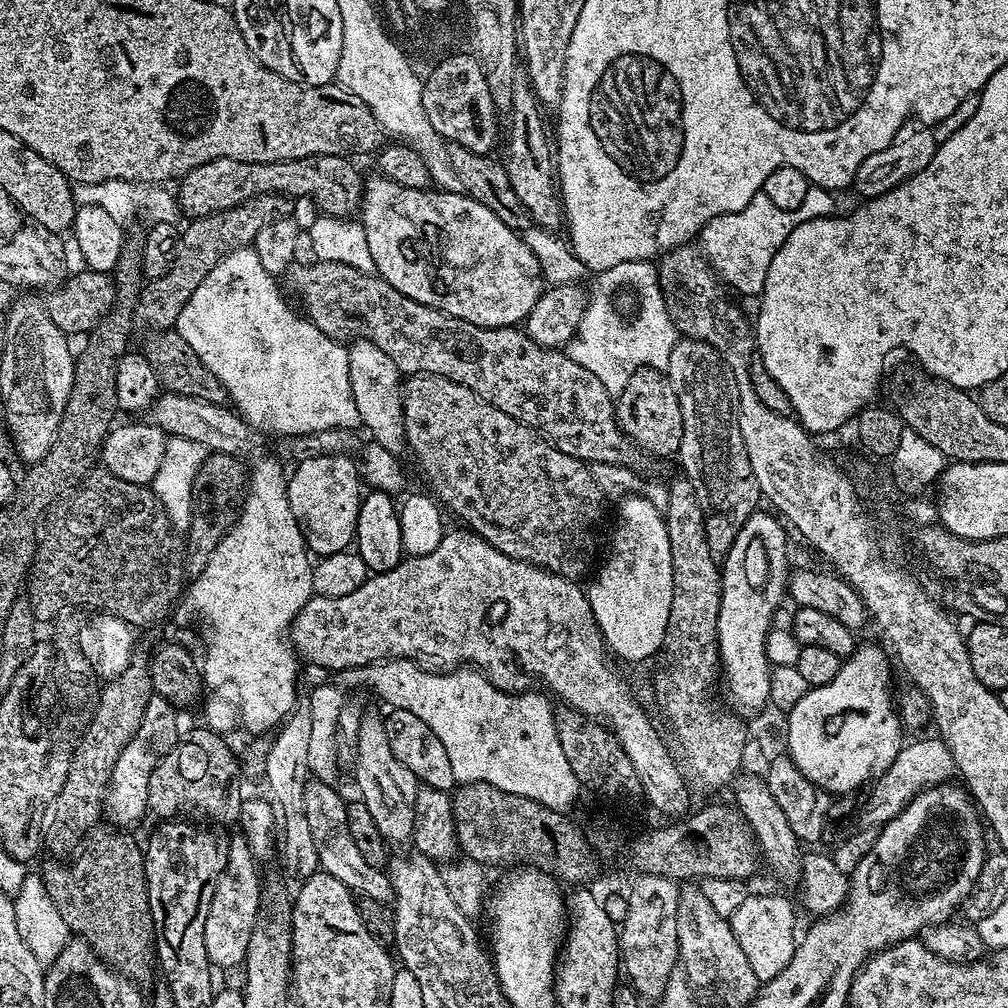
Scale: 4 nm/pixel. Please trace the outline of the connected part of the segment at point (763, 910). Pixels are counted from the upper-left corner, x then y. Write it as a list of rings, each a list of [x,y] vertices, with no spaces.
[[[749,894],[742,906],[734,910],[730,923],[734,938],[738,938],[738,946],[742,946],[742,951],[750,962],[750,970],[754,970],[757,981],[767,982],[782,974],[795,952],[798,941],[796,912],[786,897]]]

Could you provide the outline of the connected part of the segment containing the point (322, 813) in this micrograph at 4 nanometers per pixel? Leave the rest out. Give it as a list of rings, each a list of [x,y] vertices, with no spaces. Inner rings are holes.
[[[312,780],[306,785],[304,800],[305,816],[308,818],[308,825],[310,826],[310,831],[312,831],[312,838],[314,838],[319,867],[323,871],[330,873],[332,877],[338,878],[338,880],[346,885],[353,893],[361,894],[362,896],[370,897],[387,904],[391,903],[393,901],[394,890],[389,877],[387,877],[381,869],[376,869],[366,862],[362,854],[359,853],[358,846],[354,845],[354,840],[351,838],[349,831],[346,830],[344,814],[347,805],[343,798],[341,800],[331,785]]]

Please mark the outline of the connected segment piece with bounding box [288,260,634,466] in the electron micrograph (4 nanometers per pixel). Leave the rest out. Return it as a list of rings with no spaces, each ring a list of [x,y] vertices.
[[[316,260],[296,262],[292,266],[288,272],[289,290],[300,296],[304,303],[303,315],[331,340],[369,340],[371,344],[378,346],[378,350],[390,354],[394,366],[398,366],[402,374],[425,372],[466,386],[474,394],[478,394],[478,398],[502,410],[502,414],[510,414],[510,418],[520,420],[533,432],[543,436],[548,443],[562,450],[562,454],[570,454],[589,465],[631,465],[628,463],[632,460],[634,445],[620,429],[613,396],[607,393],[606,387],[602,386],[602,382],[594,374],[578,362],[572,361],[564,350],[544,348],[528,339],[516,326],[474,326],[474,322],[454,318],[434,306],[426,306],[422,302],[414,302],[414,298],[406,298],[406,294],[394,290],[394,286],[390,286],[390,282],[386,282],[378,274],[354,270],[354,266],[346,266],[342,262]]]

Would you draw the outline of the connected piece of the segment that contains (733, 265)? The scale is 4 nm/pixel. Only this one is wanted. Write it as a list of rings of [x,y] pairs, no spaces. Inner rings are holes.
[[[810,186],[806,190],[806,199],[798,210],[778,210],[770,198],[758,194],[750,198],[742,210],[722,214],[710,223],[703,225],[698,233],[698,247],[707,260],[712,271],[729,289],[741,292],[744,296],[759,297],[766,286],[766,274],[770,272],[770,262],[774,262],[774,254],[790,238],[790,234],[802,222],[810,222],[814,218],[826,218],[837,211],[836,200],[826,188]]]

